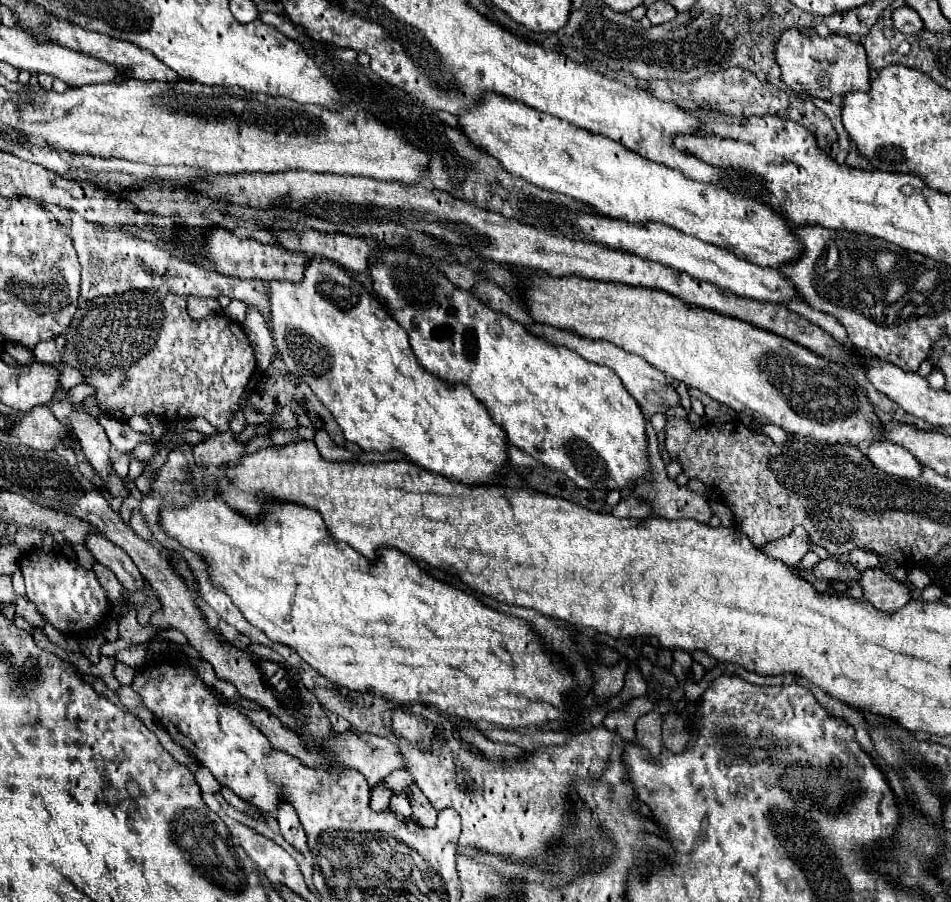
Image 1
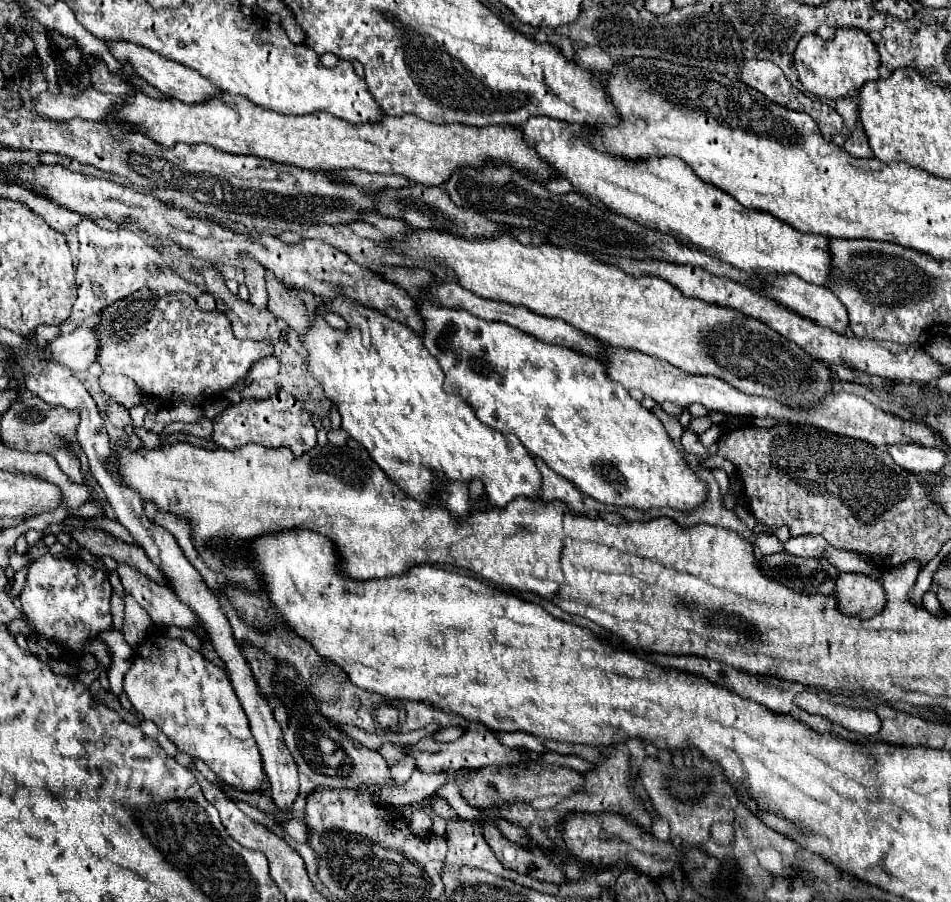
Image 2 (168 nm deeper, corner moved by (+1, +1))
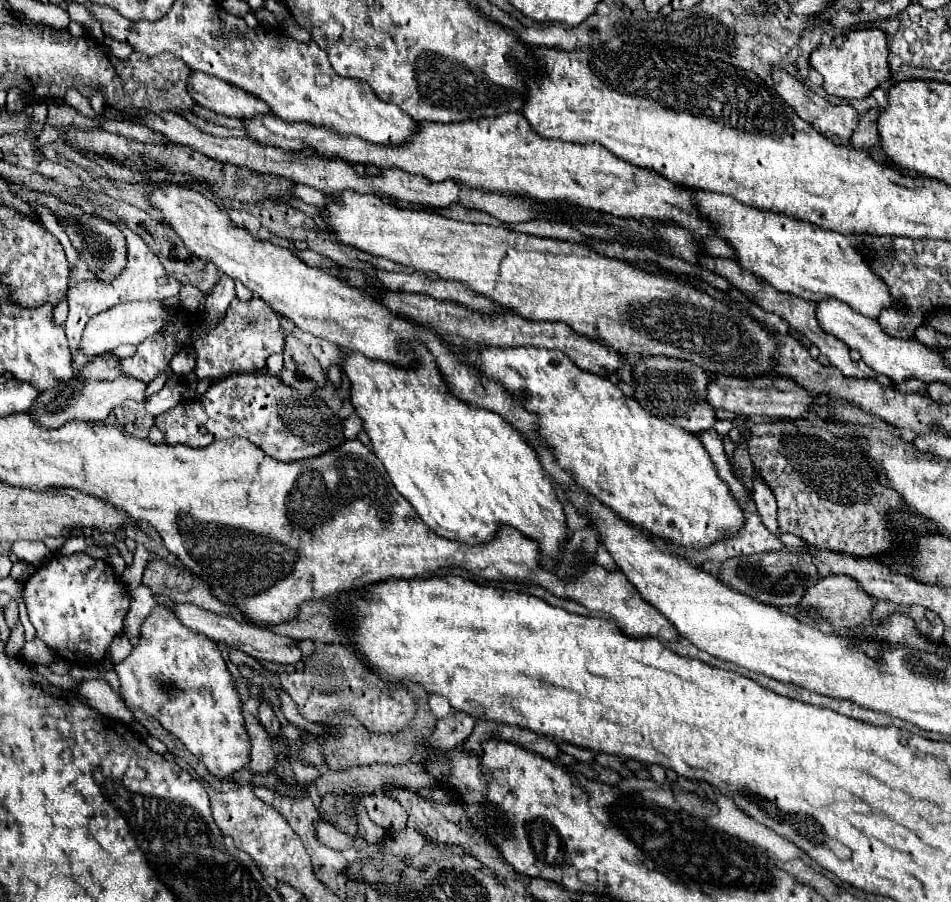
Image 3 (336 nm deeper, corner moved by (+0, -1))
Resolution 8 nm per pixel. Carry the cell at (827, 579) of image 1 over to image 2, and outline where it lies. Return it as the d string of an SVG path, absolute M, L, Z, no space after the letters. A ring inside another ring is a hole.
M788 553L762 557L760 567L766 569L766 573L770 573L774 579L782 581L782 585L806 595L834 591L840 575L840 571L828 559L802 559Z

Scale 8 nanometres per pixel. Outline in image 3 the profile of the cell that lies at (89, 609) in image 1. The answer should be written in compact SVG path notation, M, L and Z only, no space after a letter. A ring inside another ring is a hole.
M83 551L71 555L53 555L47 565L39 567L25 583L25 605L37 637L69 663L93 663L105 659L111 641L123 631L123 619L129 611L129 601L129 591L123 581L115 577L111 565L101 559L93 559Z

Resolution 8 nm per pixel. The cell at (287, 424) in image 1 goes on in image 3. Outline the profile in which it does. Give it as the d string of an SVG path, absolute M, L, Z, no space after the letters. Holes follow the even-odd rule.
M239 373L215 381L203 395L189 405L177 405L175 409L155 417L155 425L165 433L167 445L191 445L207 447L217 439L245 437L267 455L279 461L297 461L319 457L345 443L341 419L327 407L317 395L299 395L281 379L267 373ZM199 425L207 427L207 433L199 433Z

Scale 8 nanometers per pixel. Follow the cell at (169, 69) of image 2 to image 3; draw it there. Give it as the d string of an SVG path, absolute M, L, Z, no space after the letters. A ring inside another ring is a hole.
M201 71L191 73L189 91L201 107L211 109L219 115L251 119L255 115L271 113L271 109L267 107L267 103L263 103L263 99L257 99L255 95L247 93L245 89L229 85L217 77L203 75Z

